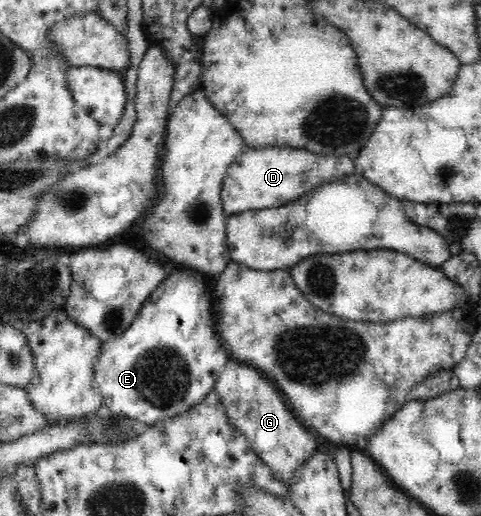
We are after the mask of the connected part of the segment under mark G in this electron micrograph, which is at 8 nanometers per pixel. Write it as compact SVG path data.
M230 357L214 388L231 425L290 489L293 473L317 450L316 434L302 426L274 383L250 365L243 365Z

